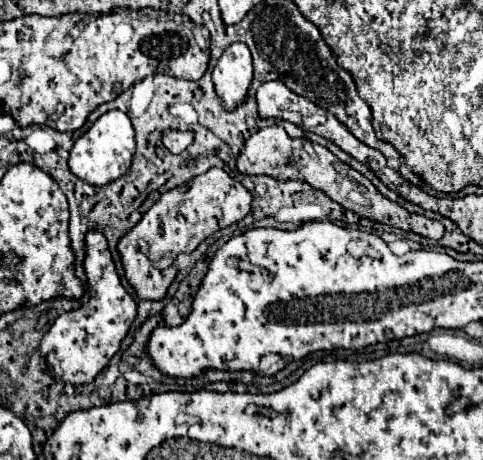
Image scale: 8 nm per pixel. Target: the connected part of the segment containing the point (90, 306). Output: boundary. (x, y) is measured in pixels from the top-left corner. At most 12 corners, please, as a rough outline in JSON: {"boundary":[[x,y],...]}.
{"boundary":[[85,234],[91,298],[43,336],[65,384],[93,382],[119,350],[137,306],[107,240]]}

